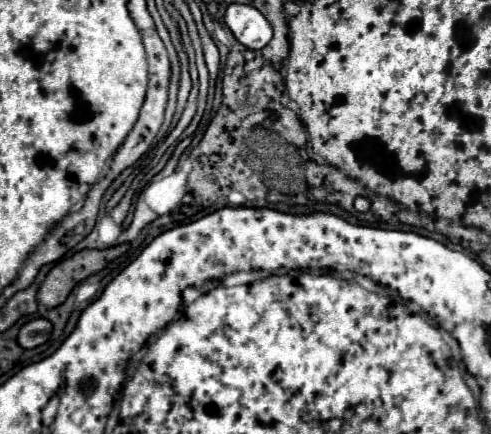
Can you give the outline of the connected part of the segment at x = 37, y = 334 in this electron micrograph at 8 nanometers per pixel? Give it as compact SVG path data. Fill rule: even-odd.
M33 319L19 329L17 343L23 349L33 349L43 345L49 339L49 335L51 335L51 323L47 319Z

